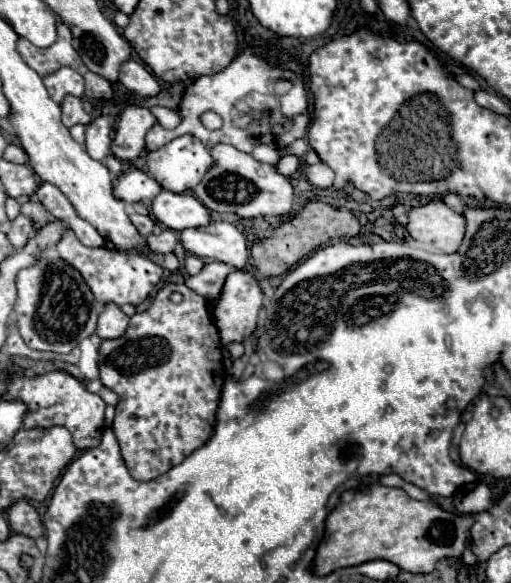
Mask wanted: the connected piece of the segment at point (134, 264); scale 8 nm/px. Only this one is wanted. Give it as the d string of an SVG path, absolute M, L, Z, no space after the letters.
M68 230L62 240L56 244L56 250L60 254L62 260L66 260L72 268L78 268L78 272L82 274L82 278L86 280L88 288L94 294L94 300L98 300L98 304L142 304L160 284L164 270L160 266L156 266L154 262L150 262L146 256L140 254L120 254L118 250L110 250L106 246L100 248L88 248L84 246L72 230Z

